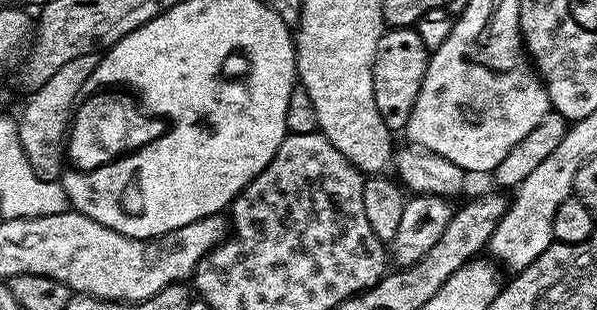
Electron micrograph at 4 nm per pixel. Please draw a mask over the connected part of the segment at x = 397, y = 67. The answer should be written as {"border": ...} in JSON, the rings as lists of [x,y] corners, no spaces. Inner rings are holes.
{"border":[[[395,27],[386,30],[377,42],[374,65],[375,102],[379,114],[393,133],[404,132],[407,121],[415,109],[423,77],[429,68],[431,51],[423,45],[419,33],[413,27]]]}

